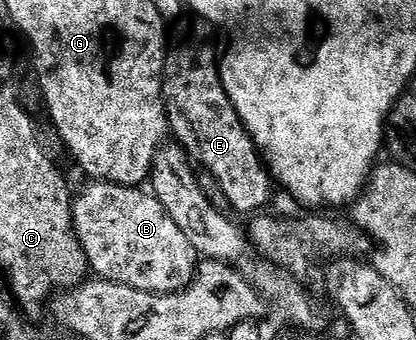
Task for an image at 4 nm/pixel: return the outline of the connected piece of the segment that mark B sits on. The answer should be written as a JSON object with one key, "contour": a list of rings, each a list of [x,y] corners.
{"contour":[[[89,183],[84,193],[72,201],[72,228],[80,239],[82,250],[88,259],[89,269],[97,277],[115,284],[125,284],[143,292],[181,292],[196,276],[198,257],[186,234],[158,202],[151,191],[140,186],[123,184]]]}

